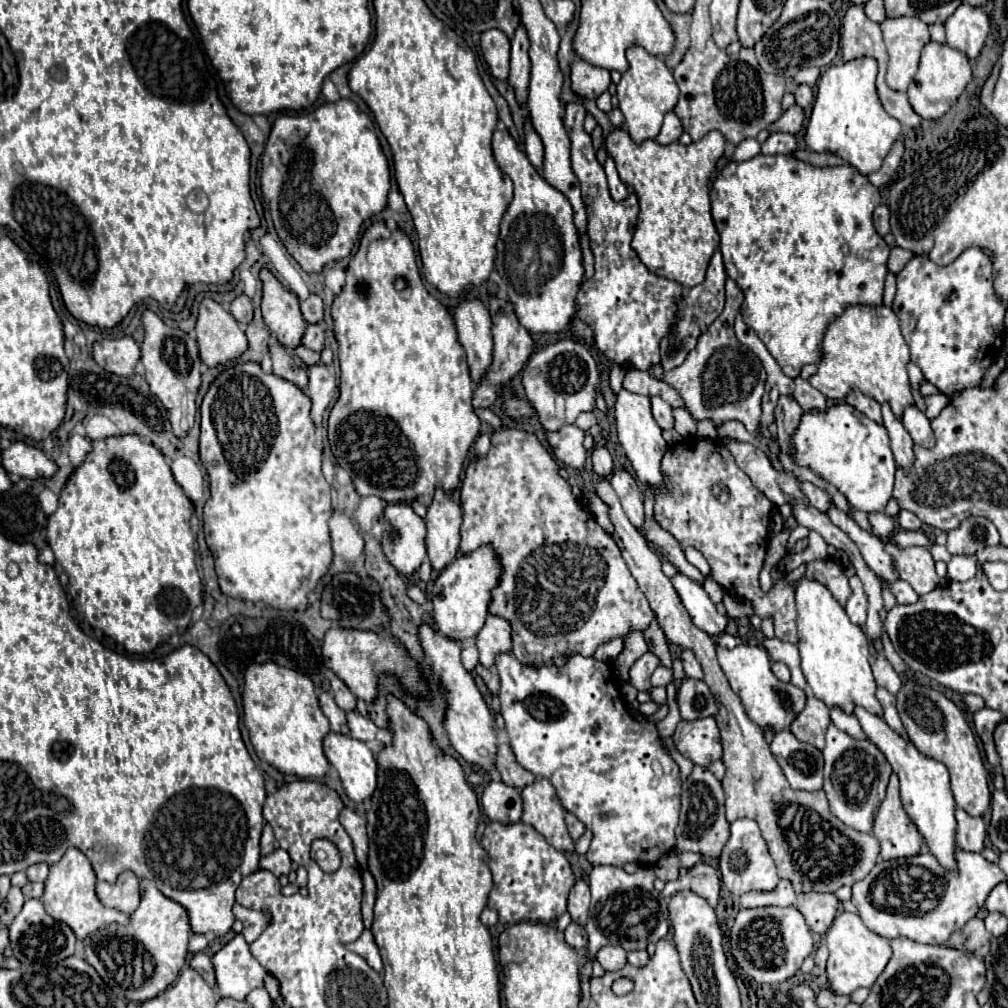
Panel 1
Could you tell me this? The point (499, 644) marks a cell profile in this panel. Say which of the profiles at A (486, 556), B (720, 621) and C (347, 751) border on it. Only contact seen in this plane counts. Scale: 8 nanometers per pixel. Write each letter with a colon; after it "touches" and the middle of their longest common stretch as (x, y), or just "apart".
A: touches (482, 627)
B: apart
C: apart

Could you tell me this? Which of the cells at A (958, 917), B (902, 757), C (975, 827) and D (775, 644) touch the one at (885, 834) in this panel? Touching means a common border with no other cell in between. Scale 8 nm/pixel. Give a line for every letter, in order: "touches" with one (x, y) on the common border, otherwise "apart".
A: touches (901, 857)
B: touches (907, 813)
C: apart
D: apart

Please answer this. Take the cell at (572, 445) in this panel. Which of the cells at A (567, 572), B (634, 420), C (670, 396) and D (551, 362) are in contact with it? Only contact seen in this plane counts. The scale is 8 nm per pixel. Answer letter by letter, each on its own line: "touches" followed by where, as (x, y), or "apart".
A: touches (554, 457)
B: apart
C: apart
D: touches (560, 427)

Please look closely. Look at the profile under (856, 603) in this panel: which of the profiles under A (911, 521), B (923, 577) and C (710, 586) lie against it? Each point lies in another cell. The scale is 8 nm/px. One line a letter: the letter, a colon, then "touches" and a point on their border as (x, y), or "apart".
A: apart
B: apart
C: apart

